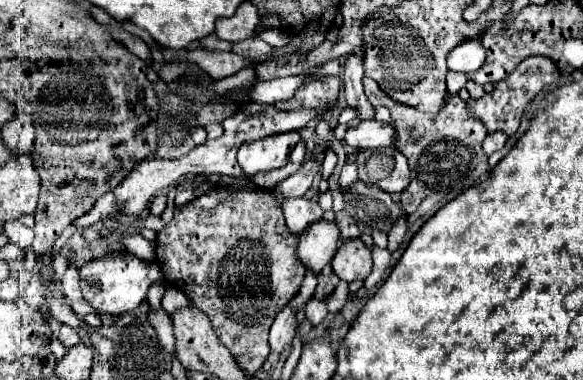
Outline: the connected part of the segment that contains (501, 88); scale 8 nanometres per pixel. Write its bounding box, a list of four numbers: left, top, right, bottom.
[467,56,561,136]

